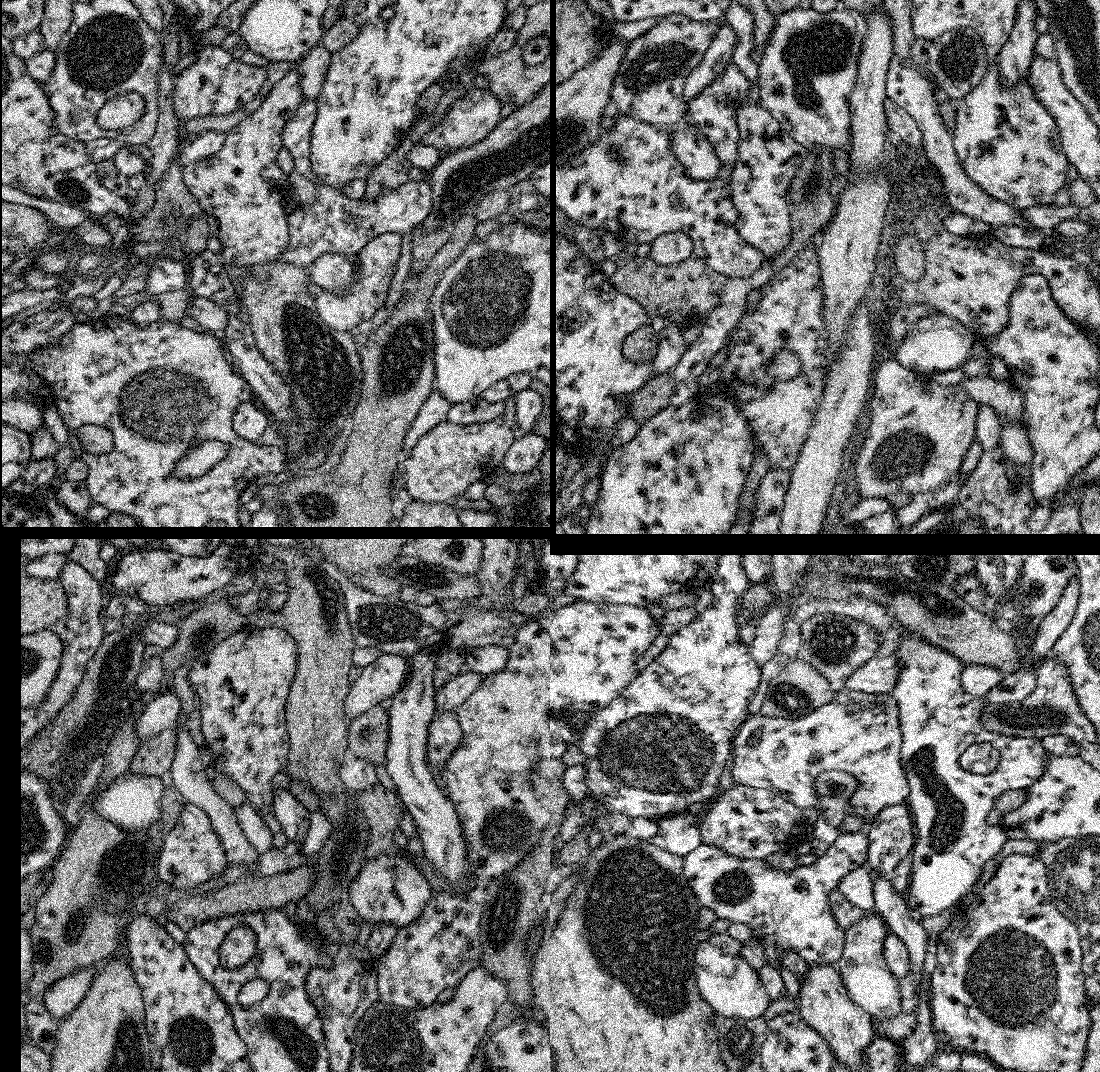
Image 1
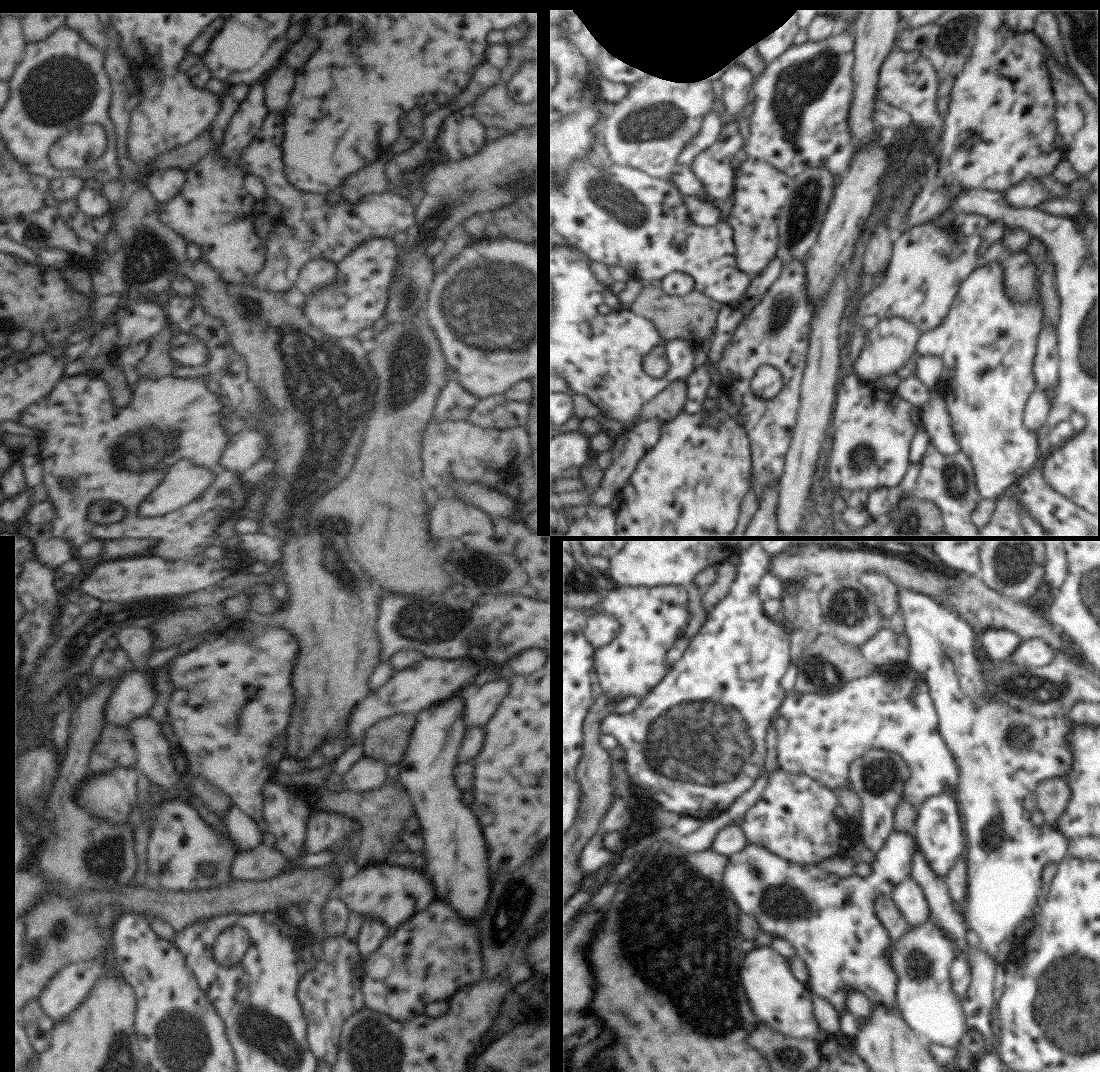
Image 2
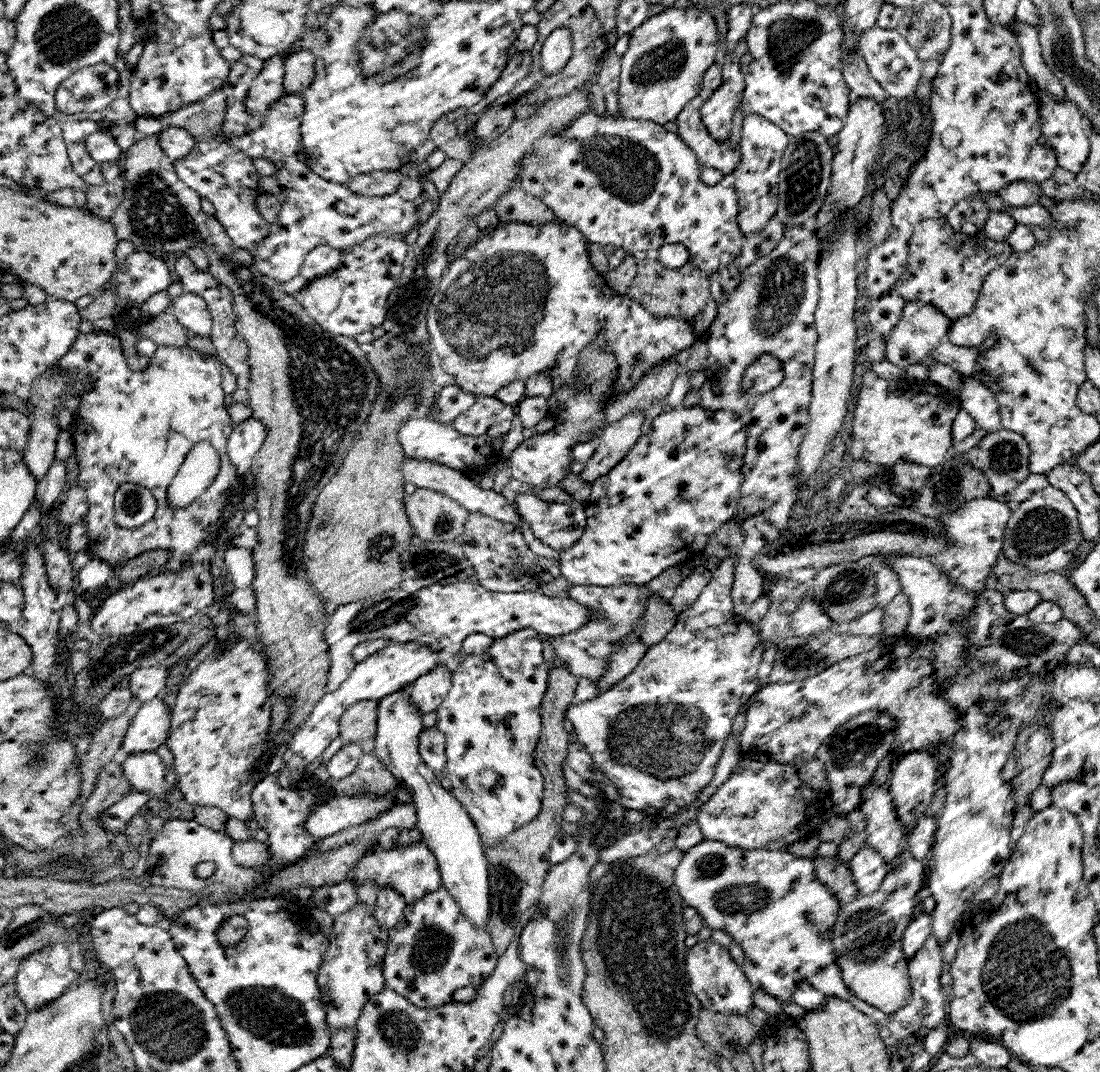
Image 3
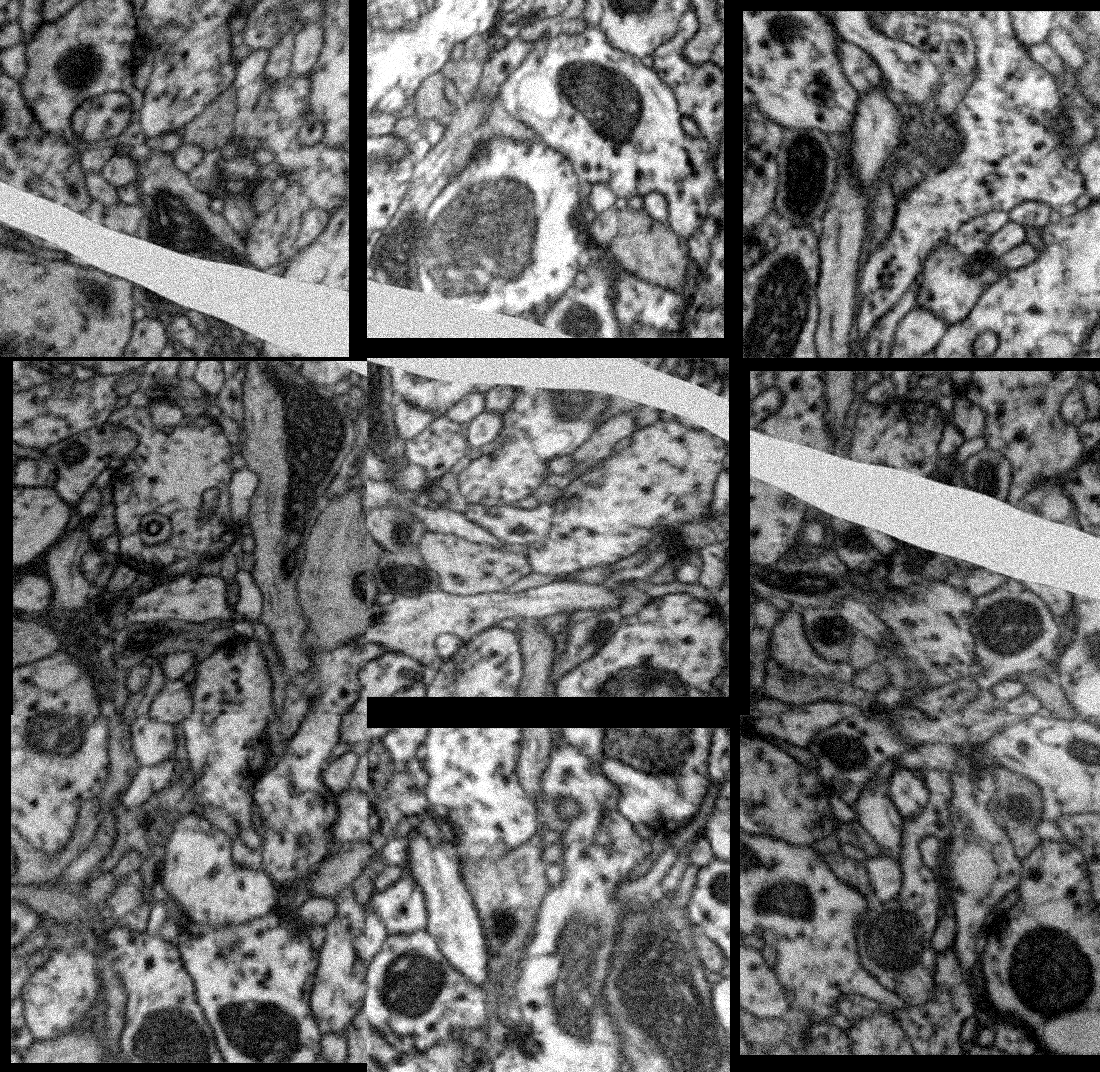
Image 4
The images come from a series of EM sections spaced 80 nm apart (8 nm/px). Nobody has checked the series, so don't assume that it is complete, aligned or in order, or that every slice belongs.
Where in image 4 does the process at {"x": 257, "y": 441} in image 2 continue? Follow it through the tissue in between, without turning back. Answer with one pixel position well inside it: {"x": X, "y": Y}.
{"x": 244, "y": 484}

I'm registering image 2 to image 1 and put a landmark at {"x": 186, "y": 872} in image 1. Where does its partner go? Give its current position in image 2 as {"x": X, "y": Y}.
{"x": 173, "y": 871}

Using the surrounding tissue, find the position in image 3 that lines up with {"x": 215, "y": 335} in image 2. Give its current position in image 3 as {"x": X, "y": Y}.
{"x": 225, "y": 306}

